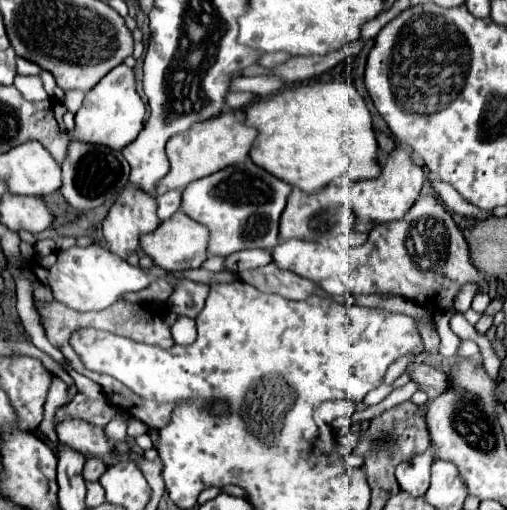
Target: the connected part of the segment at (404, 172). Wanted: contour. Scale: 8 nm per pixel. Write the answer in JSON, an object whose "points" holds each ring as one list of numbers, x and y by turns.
{"points":[[410,160,386,162,380,178,362,180,362,182,352,184,352,188,350,188,350,194,352,194,350,208,356,214,356,218,366,218,374,224,402,220,402,216,406,216,406,212,414,206,422,184,424,184,424,170,420,166,416,166,414,162,410,162]]}

